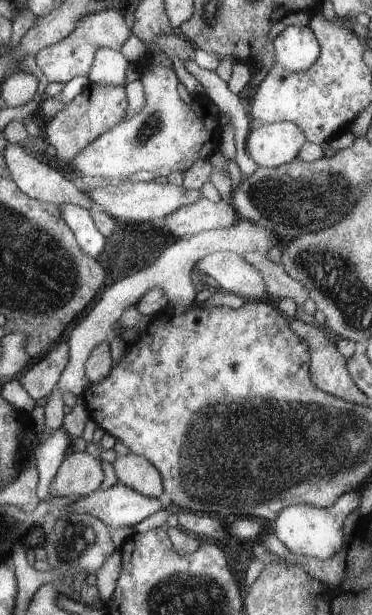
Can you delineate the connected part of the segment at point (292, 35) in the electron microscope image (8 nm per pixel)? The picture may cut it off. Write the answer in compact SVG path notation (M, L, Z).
M288 26L284 28L276 38L274 38L274 64L282 64L290 72L304 72L308 70L316 58L320 56L320 44L310 28L300 28L300 26Z

